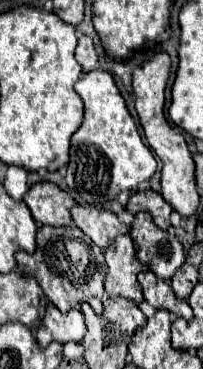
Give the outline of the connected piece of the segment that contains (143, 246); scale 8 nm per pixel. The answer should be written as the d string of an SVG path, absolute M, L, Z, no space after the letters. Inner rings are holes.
M139 212L135 216L129 236L135 244L139 262L143 262L161 280L171 280L171 276L185 262L181 242L167 230L157 228L149 212Z

